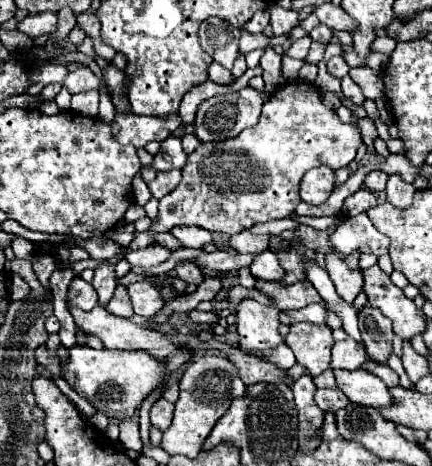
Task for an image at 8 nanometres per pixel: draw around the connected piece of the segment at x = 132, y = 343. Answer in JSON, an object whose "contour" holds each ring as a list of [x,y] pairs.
{"contour":[[[101,306],[93,308],[91,312],[85,312],[85,310],[81,310],[81,308],[69,308],[69,312],[71,312],[71,316],[75,318],[75,324],[77,324],[85,334],[97,336],[97,338],[103,342],[105,348],[113,348],[113,350],[151,350],[151,354],[157,356],[157,358],[167,358],[167,356],[171,356],[171,354],[177,352],[177,348],[173,346],[173,342],[171,342],[167,336],[163,336],[163,334],[159,334],[159,332],[155,332],[155,330],[141,328],[141,326],[133,324],[133,322],[127,320],[127,318],[117,318],[117,316],[109,314],[109,312],[107,312],[105,308],[101,308]]]}

